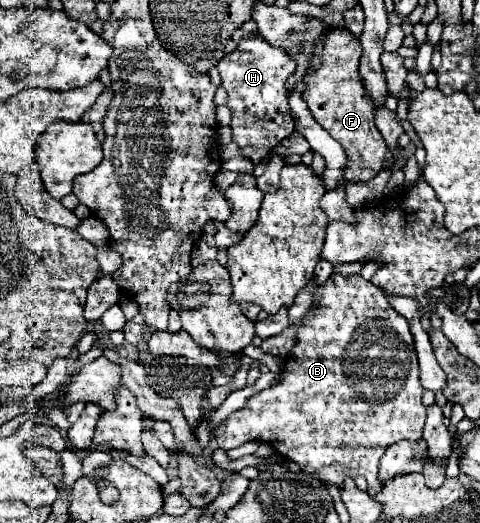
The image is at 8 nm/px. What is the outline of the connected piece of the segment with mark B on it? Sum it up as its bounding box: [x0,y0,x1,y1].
[214,272,422,496]

